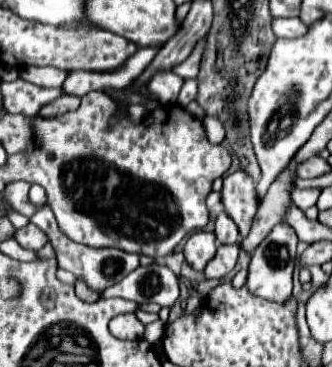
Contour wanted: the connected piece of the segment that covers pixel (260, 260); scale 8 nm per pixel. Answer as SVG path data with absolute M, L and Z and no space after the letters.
M279 223L265 239L263 243L259 243L259 247L253 251L251 263L249 263L249 273L247 273L247 283L245 287L251 289L253 295L261 297L261 299L269 299L275 303L287 303L287 299L291 297L291 289L293 289L293 269L295 269L295 247L297 247L297 235L291 227L287 227L287 223Z

